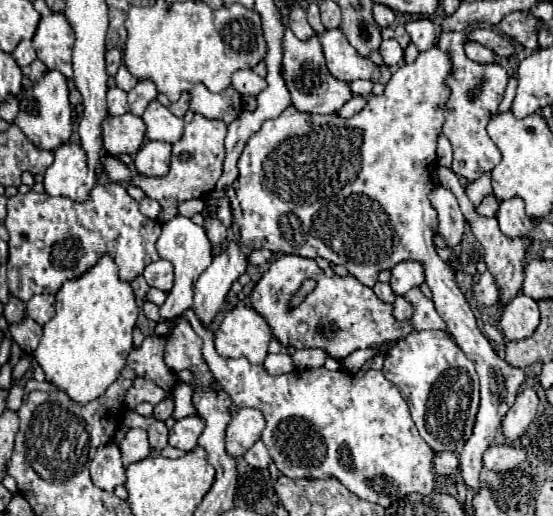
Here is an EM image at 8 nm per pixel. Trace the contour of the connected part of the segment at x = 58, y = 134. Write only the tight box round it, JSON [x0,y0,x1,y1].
[16,70,72,150]

